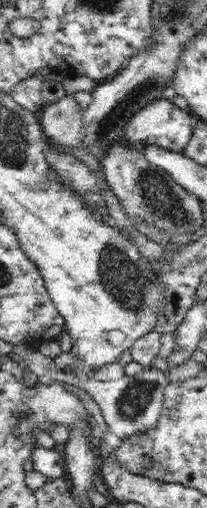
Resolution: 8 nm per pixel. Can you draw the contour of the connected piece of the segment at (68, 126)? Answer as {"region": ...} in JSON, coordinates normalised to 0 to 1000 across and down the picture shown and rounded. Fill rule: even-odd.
{"region":[[[343,187],[227,205],[203,220],[203,254],[237,281],[382,287],[401,215]]]}

